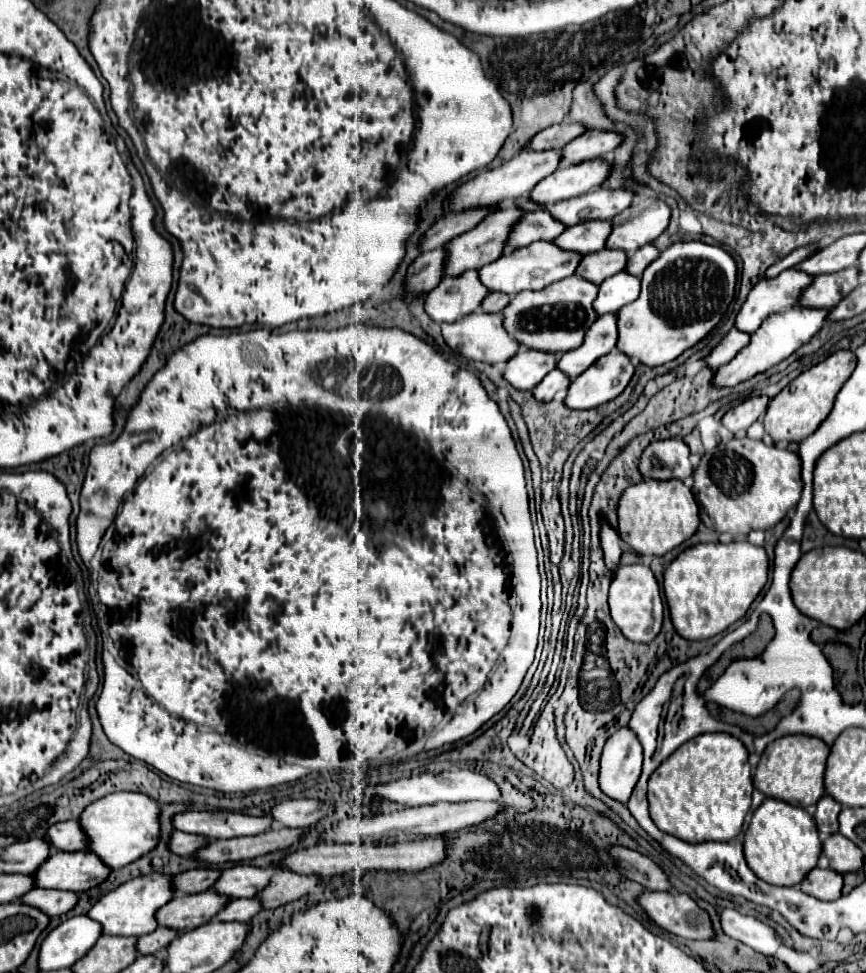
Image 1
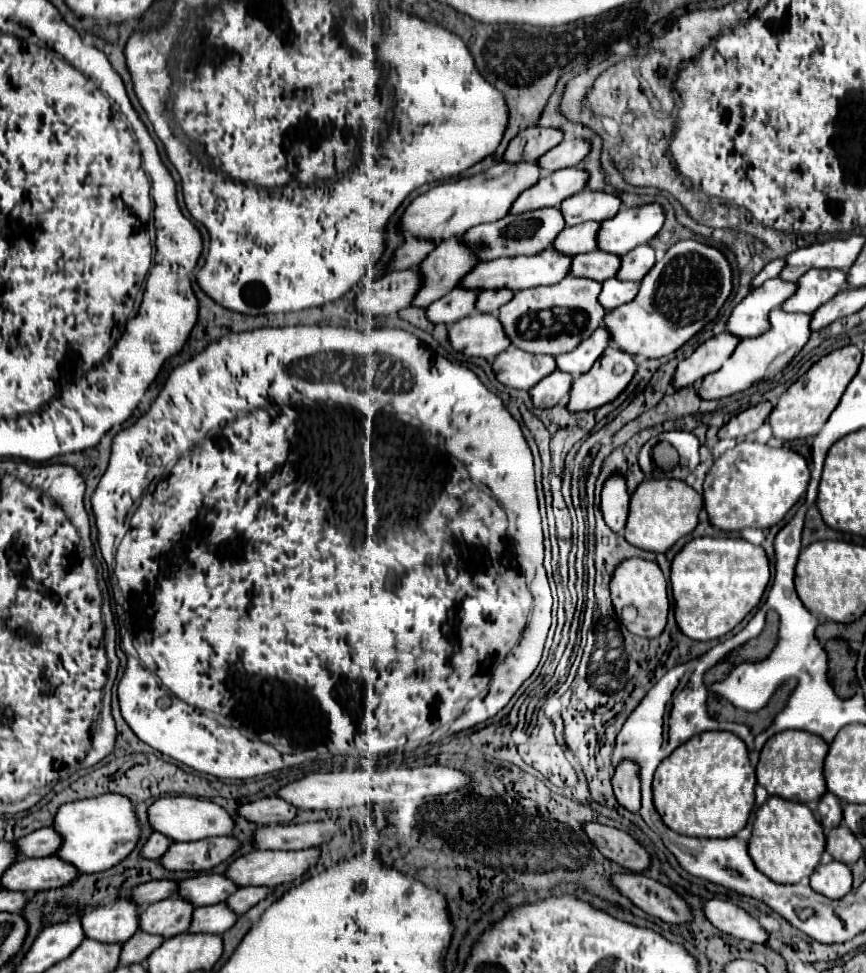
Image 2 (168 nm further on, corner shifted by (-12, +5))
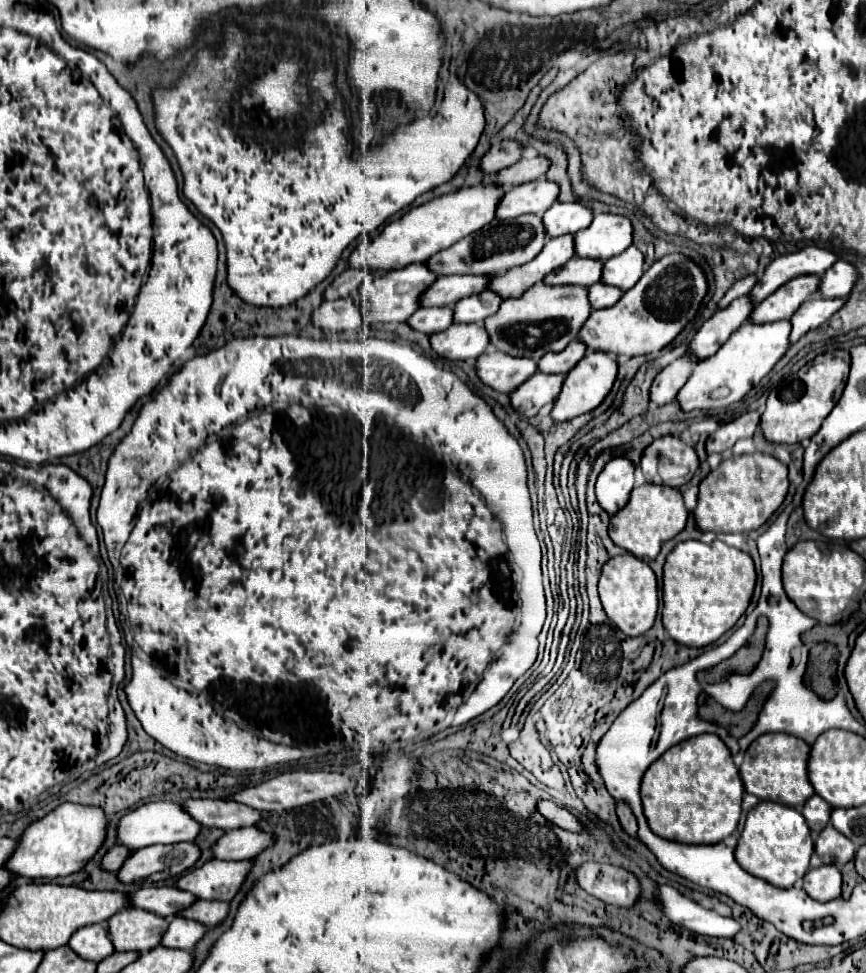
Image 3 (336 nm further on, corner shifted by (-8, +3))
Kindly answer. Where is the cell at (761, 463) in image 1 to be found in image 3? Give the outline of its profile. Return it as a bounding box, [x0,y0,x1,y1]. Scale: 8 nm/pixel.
[695,452,789,534]

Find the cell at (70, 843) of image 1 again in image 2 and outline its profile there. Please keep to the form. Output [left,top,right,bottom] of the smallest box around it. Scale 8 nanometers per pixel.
[13,826,61,858]

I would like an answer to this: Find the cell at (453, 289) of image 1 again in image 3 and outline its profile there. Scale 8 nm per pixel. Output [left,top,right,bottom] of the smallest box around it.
[407,306,453,334]

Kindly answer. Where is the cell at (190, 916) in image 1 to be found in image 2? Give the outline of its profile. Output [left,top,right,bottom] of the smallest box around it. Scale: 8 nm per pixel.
[139,898,193,938]

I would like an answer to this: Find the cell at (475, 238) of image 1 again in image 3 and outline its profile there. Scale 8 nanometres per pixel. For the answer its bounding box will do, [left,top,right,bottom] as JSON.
[357,262,437,322]

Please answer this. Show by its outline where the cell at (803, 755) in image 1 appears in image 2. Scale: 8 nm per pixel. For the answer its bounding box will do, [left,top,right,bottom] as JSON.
[755,730,829,804]

